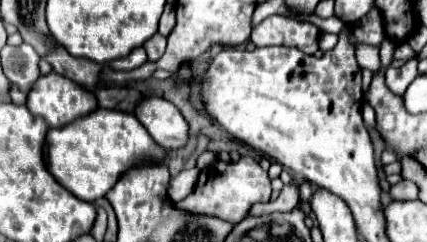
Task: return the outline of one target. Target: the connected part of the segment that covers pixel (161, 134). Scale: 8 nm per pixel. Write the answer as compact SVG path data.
M148 97L136 107L136 117L158 145L168 151L186 147L190 127L178 107L170 101L162 97Z

